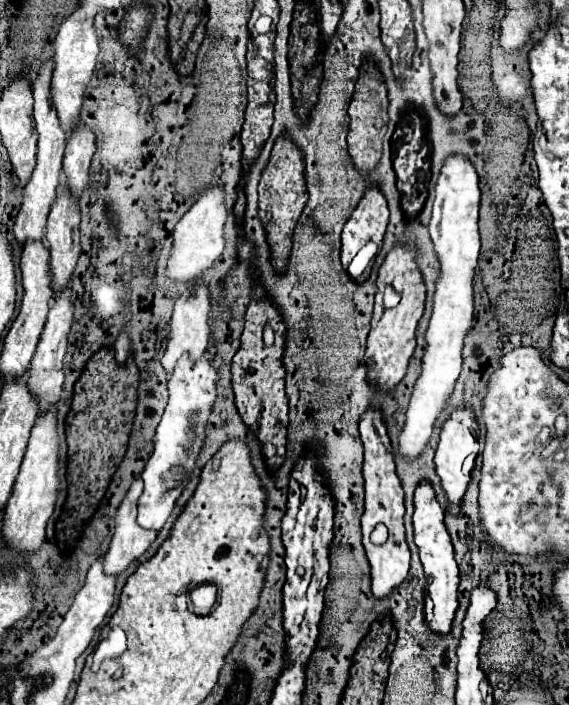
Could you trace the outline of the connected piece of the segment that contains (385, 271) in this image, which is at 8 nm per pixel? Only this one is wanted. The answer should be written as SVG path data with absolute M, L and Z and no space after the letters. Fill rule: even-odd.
M396 246L388 252L380 272L378 272L378 294L376 294L376 306L374 306L374 316L372 316L372 328L368 334L368 348L366 354L376 360L374 370L370 372L370 386L376 388L378 392L392 392L398 382L404 378L408 362L414 354L416 348L416 324L424 312L424 296L426 288L422 282L422 274L414 262L416 252L404 246ZM386 286L394 286L402 300L398 306L386 310L382 304L382 296Z

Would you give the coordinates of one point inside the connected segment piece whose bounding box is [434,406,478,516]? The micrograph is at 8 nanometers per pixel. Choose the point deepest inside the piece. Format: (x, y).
(459, 437)

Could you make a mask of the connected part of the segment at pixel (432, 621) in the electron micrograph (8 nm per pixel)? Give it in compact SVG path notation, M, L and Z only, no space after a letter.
M422 482L414 494L414 542L420 550L420 562L426 576L426 596L432 602L432 614L424 616L426 628L436 636L446 636L452 630L452 622L458 610L458 564L450 544L448 530L444 526L444 508L438 504L436 494L428 482Z

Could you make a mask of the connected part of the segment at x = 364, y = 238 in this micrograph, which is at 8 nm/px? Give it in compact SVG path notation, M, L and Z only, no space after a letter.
M372 188L364 194L360 204L356 206L352 218L346 222L342 230L342 266L346 268L356 252L364 248L368 242L376 242L382 246L382 238L388 224L388 206L378 188Z

